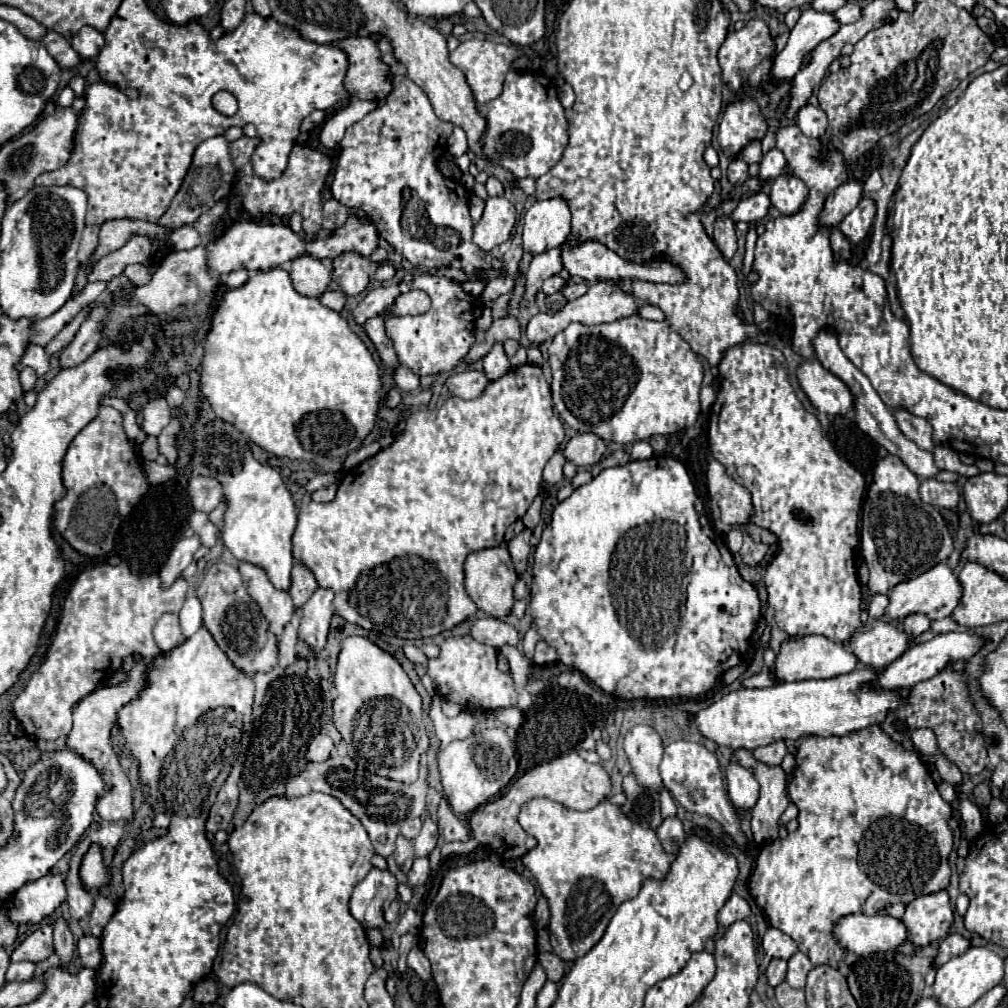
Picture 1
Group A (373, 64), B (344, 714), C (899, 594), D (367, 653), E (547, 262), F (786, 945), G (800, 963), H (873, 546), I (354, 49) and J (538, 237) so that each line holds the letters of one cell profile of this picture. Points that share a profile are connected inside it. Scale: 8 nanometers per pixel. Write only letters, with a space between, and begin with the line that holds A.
A I
B D
C
E
F
G
H
J

